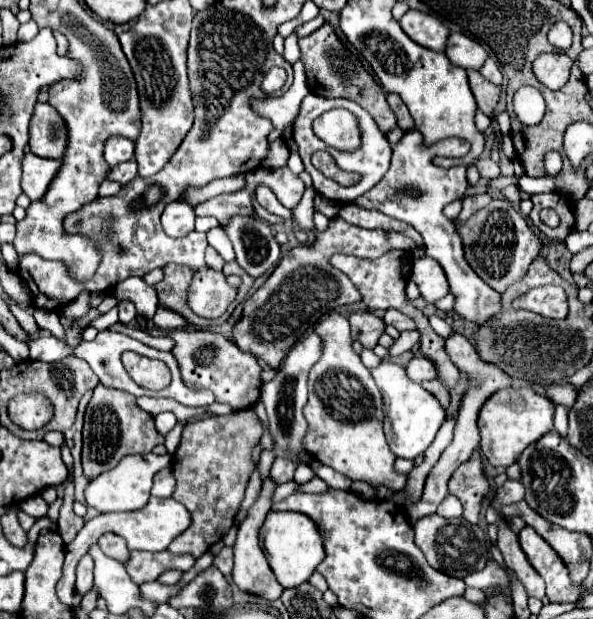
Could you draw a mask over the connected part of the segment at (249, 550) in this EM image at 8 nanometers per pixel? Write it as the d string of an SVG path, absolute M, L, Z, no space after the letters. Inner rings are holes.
M267 480L261 488L261 494L255 502L255 506L251 508L249 516L245 518L245 522L239 526L239 532L237 532L237 540L235 540L235 546L233 546L233 554L235 554L235 566L233 566L233 582L247 594L255 594L255 596L261 596L265 600L279 600L281 594L283 594L283 588L279 586L279 582L275 580L275 574L271 572L269 564L267 564L267 558L259 546L259 528L261 528L261 522L265 520L265 514L269 512L271 508L271 494L273 494L273 482Z

